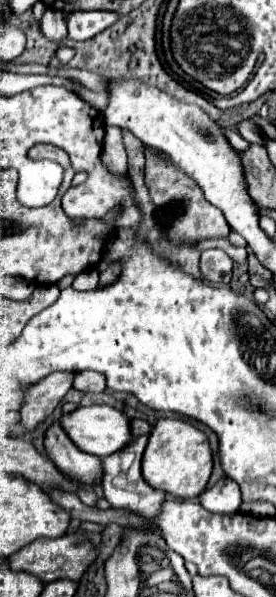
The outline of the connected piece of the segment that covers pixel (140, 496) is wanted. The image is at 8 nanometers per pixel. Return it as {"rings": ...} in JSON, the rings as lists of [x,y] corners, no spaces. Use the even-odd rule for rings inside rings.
{"rings":[[[142,434],[128,444],[128,448],[136,454],[136,458],[126,472],[122,472],[120,468],[118,452],[104,458],[104,498],[112,508],[124,508],[138,516],[156,516],[162,510],[162,502],[166,500],[166,494],[162,490],[150,488],[140,474],[140,458],[142,458],[146,440],[148,440],[148,434]],[[120,476],[126,478],[126,484],[128,484],[126,488],[120,488],[114,484],[114,480]]]}

